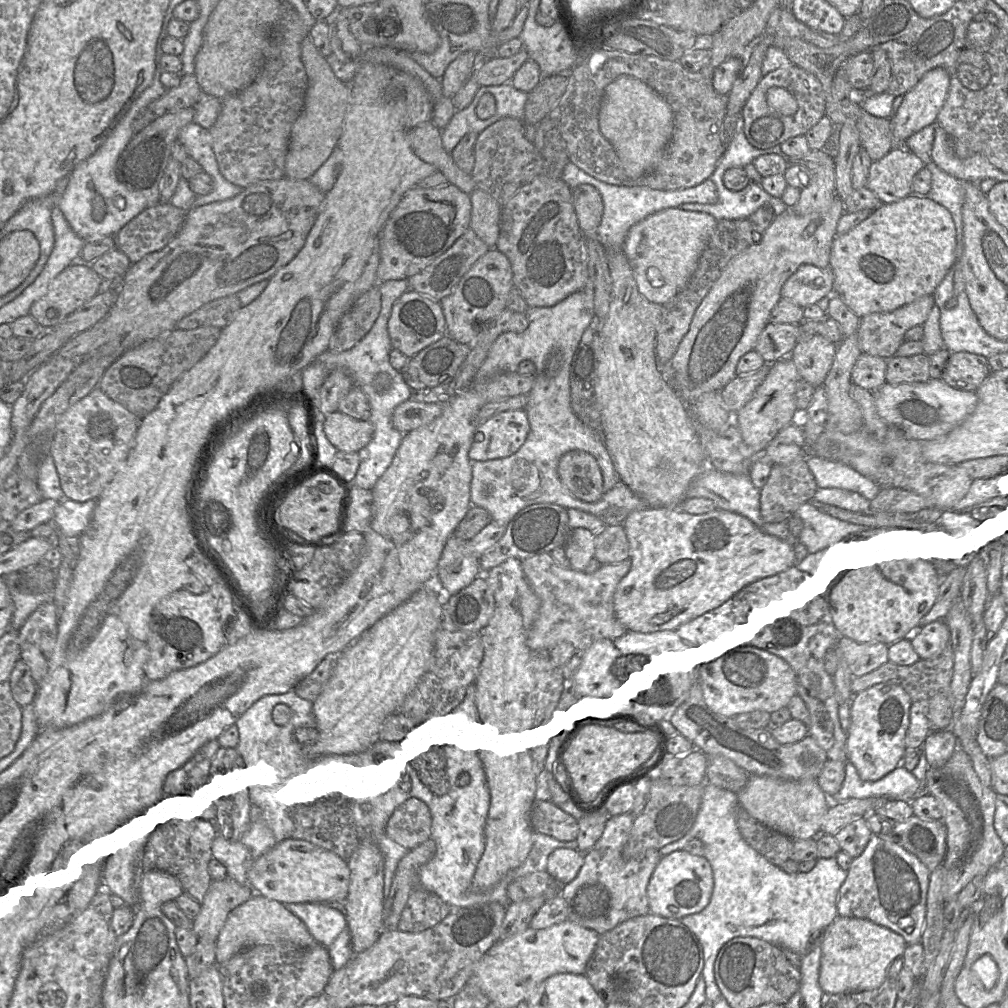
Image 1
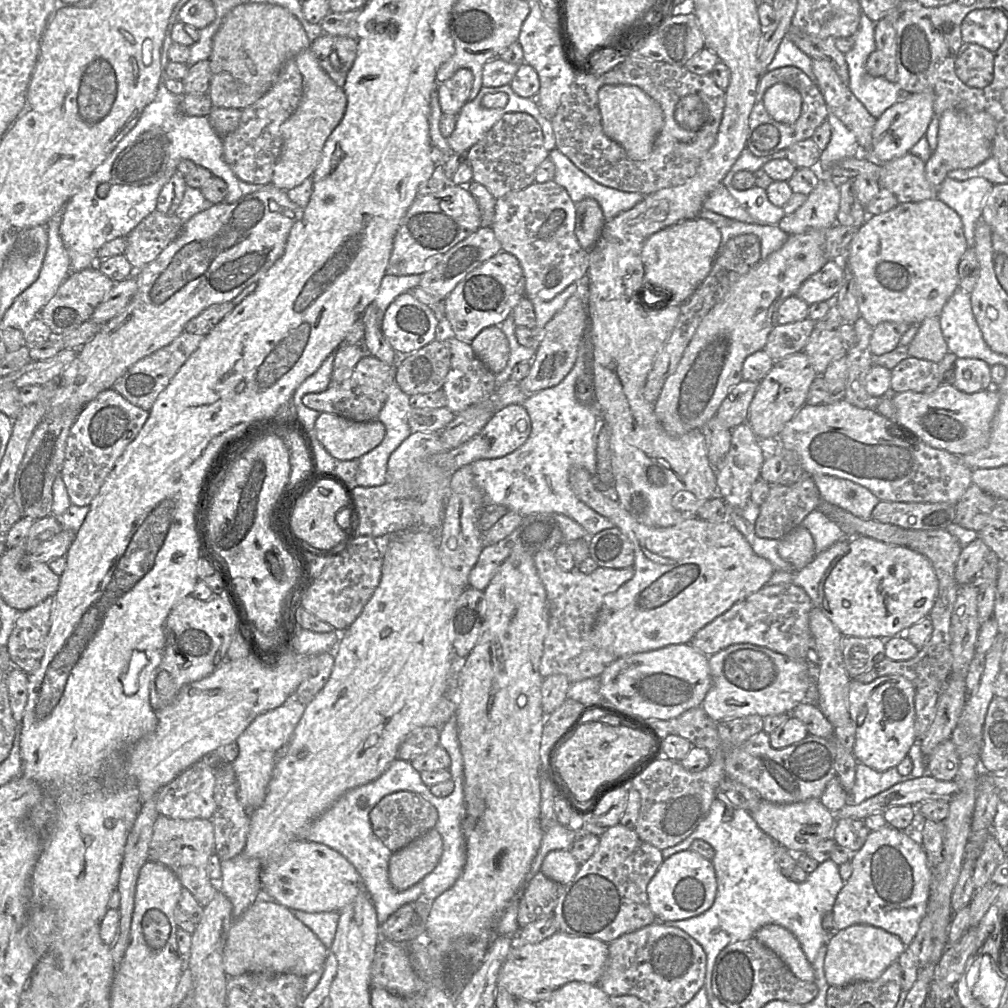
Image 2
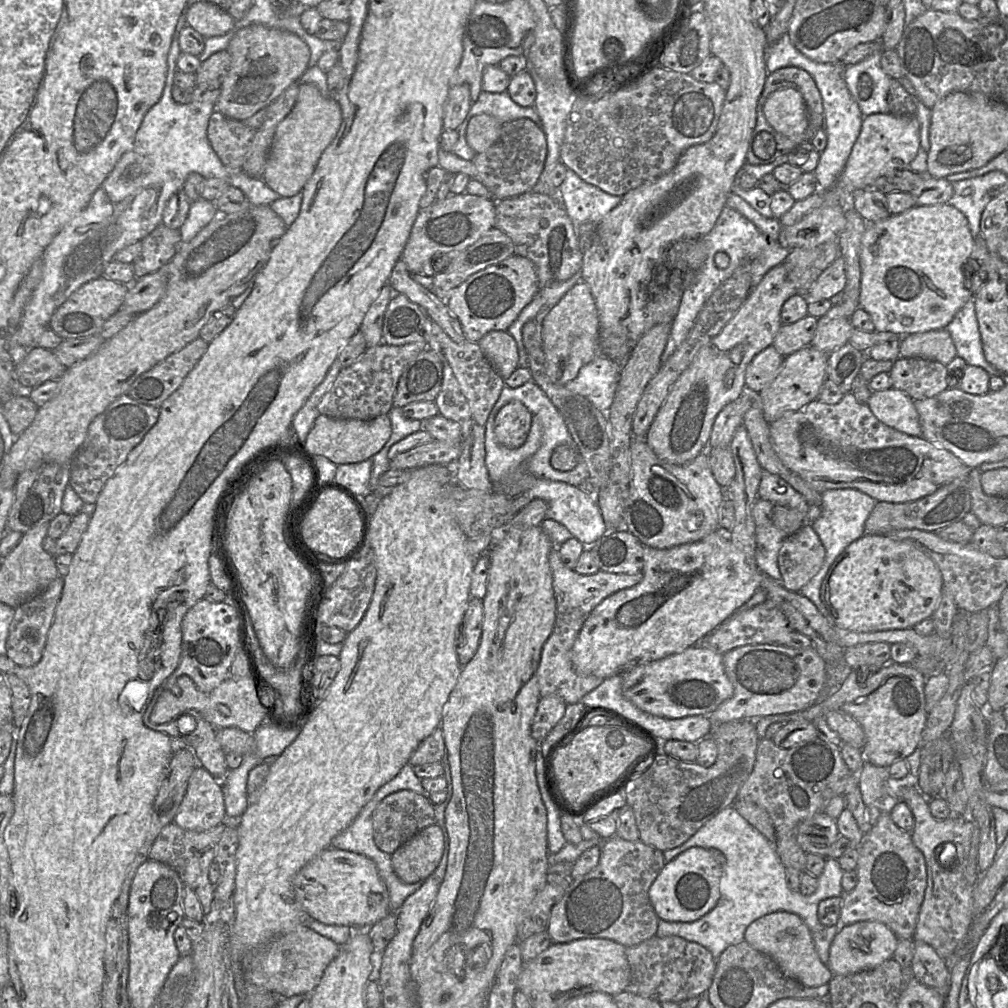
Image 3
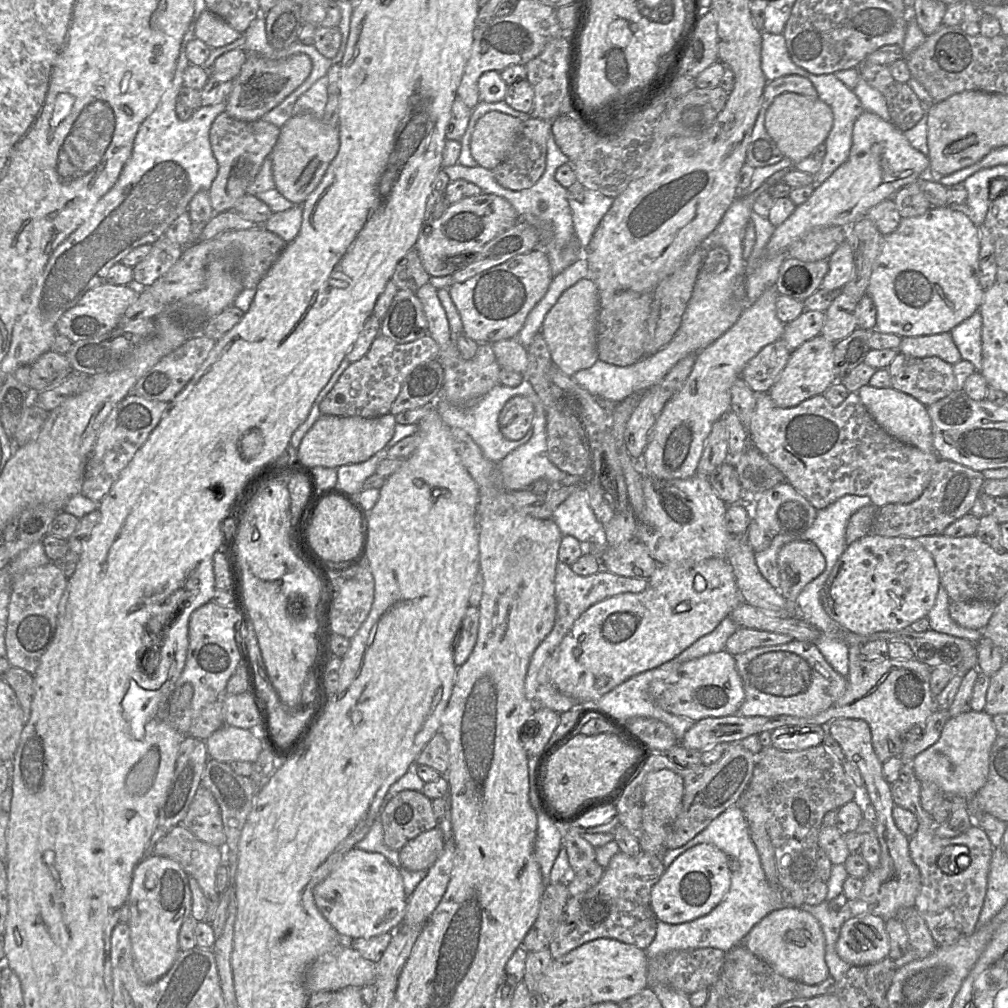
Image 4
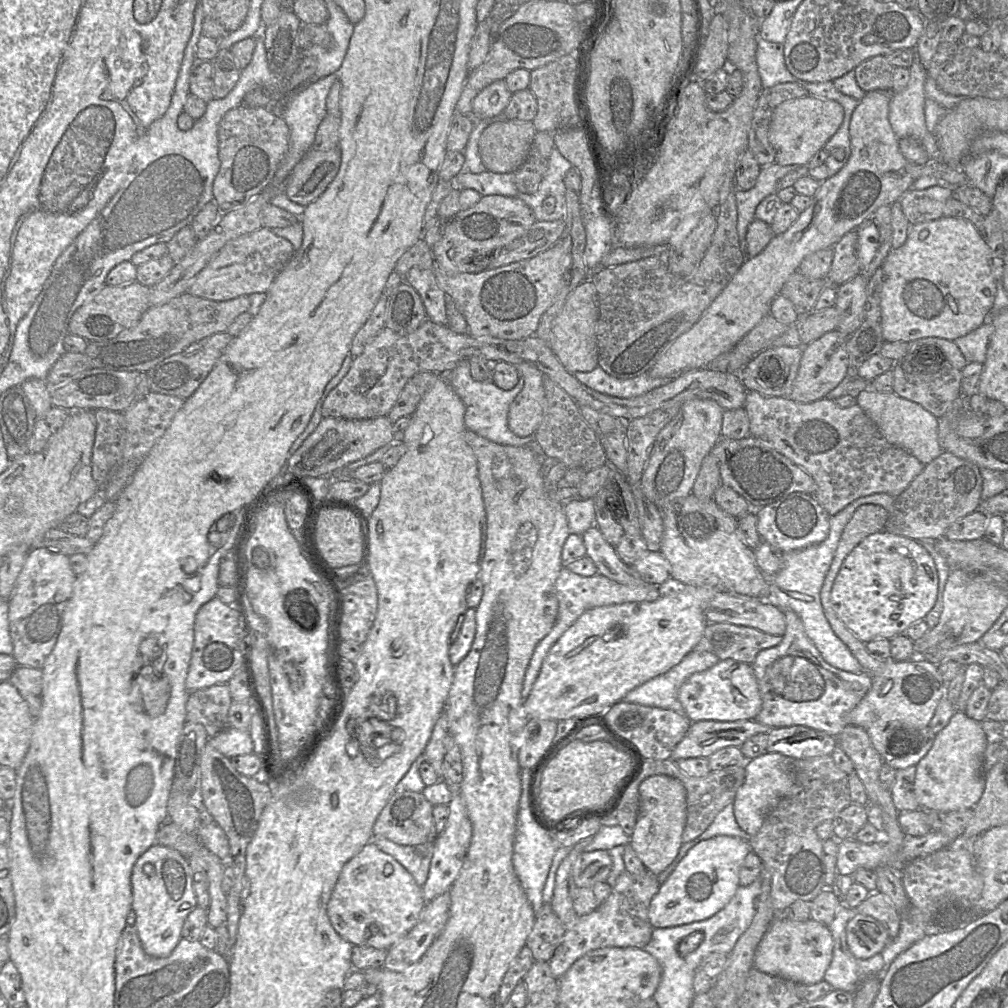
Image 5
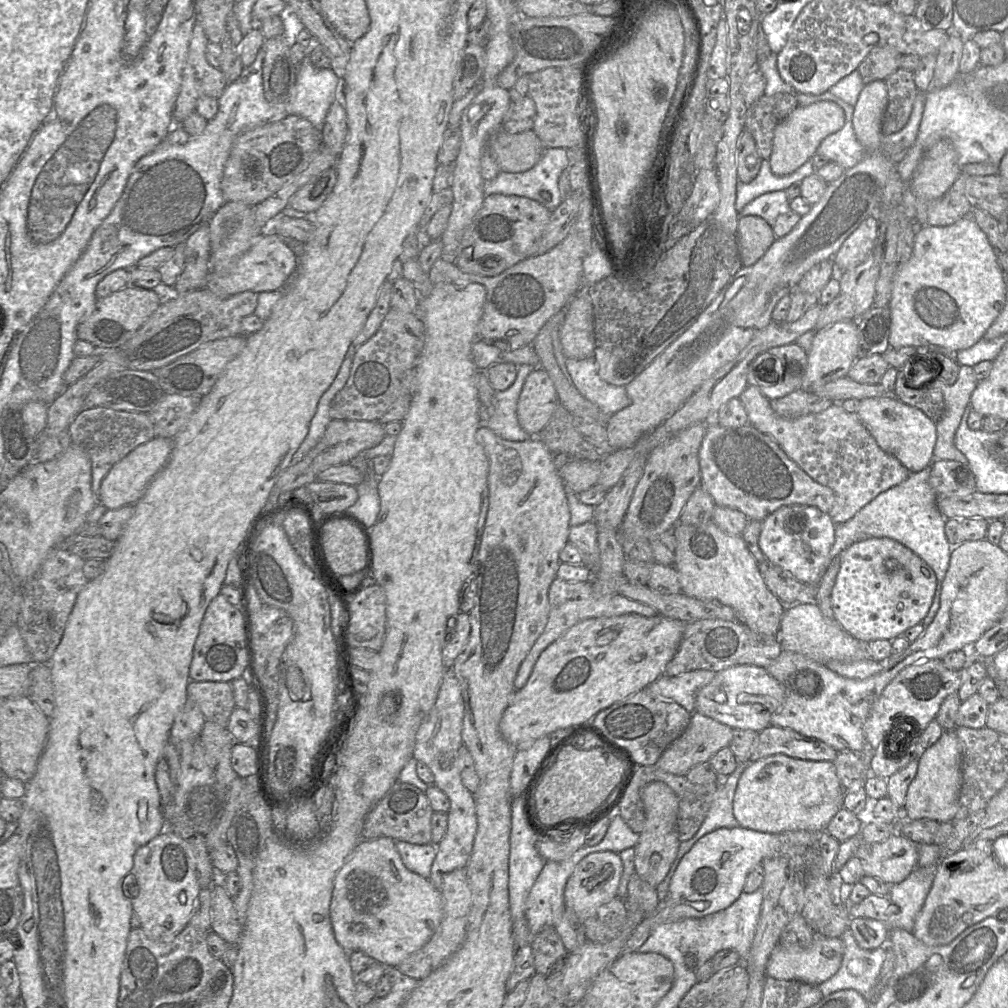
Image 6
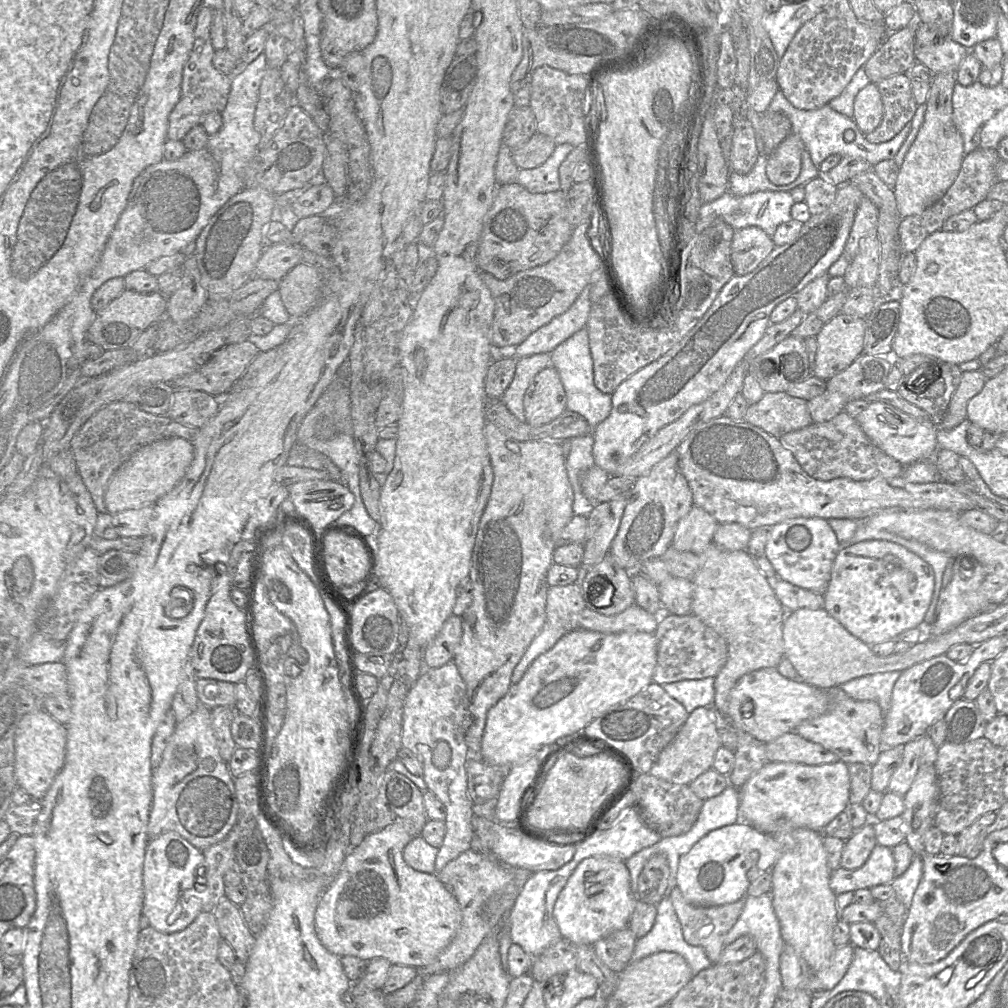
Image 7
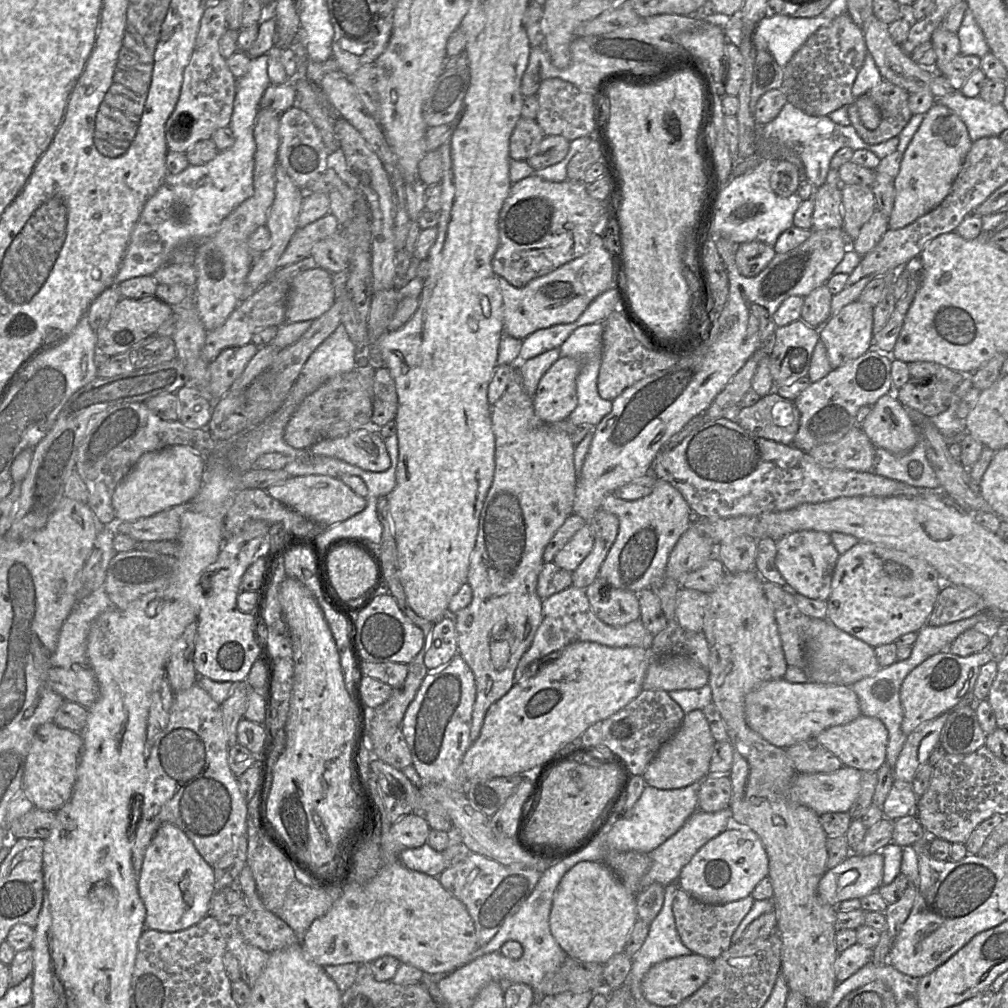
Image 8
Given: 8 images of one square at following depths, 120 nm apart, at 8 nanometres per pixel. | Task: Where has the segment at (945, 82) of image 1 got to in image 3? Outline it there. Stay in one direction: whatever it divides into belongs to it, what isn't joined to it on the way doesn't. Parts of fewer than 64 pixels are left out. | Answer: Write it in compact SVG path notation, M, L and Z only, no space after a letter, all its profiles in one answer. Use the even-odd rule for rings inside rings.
M875 113L865 116L849 159L833 185L841 197L844 213L848 205L853 207L853 194L856 190L873 187L877 178L910 168L909 165L919 149L920 123L916 116L899 116L892 113Z

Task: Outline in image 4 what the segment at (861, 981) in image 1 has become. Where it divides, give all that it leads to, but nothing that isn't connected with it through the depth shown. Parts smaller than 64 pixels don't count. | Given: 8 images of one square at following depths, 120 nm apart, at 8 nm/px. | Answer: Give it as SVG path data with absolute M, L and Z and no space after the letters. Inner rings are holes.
M871 914L848 918L836 942L838 956L851 966L873 964L887 958L890 943L885 921Z

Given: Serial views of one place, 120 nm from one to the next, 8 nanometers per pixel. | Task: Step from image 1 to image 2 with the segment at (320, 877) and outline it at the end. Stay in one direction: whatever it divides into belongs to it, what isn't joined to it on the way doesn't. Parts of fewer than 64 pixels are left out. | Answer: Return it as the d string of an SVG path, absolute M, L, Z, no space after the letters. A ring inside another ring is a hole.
M294 840L285 848L285 854L263 865L260 882L265 897L275 900L288 909L298 909L305 912L339 912L364 890L361 876L354 866L338 851L317 842Z

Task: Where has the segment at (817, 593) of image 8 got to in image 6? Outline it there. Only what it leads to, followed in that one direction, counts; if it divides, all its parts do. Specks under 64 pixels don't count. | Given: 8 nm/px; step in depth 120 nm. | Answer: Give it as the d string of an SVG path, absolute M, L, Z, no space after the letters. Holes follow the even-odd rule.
M781 506L762 522L758 545L766 561L789 572L796 580L817 586L828 568L834 543L835 523L829 514L814 506Z

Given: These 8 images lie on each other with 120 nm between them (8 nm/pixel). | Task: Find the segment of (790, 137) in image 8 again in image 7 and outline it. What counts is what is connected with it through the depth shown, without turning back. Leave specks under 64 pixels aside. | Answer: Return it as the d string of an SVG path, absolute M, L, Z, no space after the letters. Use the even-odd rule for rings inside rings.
M778 89L773 97L768 110L781 112L787 116L791 122L792 133L801 138L817 168L820 167L820 164L829 155L839 154L842 157L855 156L865 159L873 169L880 161L895 158L912 127L912 123L908 122L891 140L881 143L871 143L866 140L865 135L858 129L854 119L833 110L828 104L814 110L798 109L789 102L780 89Z

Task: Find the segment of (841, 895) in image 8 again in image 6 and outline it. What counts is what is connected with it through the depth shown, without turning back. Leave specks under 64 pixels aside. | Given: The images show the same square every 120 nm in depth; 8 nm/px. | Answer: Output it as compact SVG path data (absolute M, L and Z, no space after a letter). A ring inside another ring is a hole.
M894 833L888 839L879 843L864 843L858 847L852 857L839 870L841 882L855 884L864 876L871 876L893 885L903 881L917 867L919 853L917 845L904 835Z

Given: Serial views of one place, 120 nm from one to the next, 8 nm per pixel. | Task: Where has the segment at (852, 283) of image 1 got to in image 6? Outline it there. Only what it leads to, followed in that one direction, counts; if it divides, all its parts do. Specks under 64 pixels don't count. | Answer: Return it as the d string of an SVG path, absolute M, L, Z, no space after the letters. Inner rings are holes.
M966 216L948 226L918 226L912 255L906 263L898 265L894 275L891 298L888 304L891 314L891 325L888 338L890 348L898 349L904 346L919 347L936 345L951 351L959 351L973 346L983 338L987 329L1002 310L1006 301L1006 286L1007 277L998 262L996 252L990 244L987 235L971 216Z

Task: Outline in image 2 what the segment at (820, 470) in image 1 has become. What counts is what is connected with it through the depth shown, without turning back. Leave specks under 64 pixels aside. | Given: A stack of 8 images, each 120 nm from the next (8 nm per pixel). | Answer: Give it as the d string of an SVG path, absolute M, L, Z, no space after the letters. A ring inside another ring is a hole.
M814 475L821 499L854 516L868 520L874 507L880 502L867 488L850 480L828 475Z

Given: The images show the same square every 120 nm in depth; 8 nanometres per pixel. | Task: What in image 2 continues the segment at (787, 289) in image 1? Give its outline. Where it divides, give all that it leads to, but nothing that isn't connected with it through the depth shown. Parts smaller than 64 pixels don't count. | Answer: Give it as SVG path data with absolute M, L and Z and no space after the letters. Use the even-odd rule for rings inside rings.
M830 259L816 273L806 279L796 295L808 305L815 302L827 301L836 295L844 280L844 261Z

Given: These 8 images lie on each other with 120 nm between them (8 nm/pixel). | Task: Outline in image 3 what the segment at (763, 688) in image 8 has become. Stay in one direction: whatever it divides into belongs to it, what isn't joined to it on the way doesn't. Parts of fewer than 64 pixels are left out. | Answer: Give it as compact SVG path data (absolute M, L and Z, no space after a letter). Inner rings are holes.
M702 644L636 666L622 675L623 696L641 710L664 718L709 716L734 694L733 685L725 672L723 654Z

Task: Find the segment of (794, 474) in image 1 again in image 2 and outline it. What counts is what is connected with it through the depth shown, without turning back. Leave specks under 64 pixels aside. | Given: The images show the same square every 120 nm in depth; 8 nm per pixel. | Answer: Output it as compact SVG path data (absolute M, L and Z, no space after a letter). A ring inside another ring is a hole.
M806 473L792 485L770 485L769 494L759 507L755 532L761 538L780 540L793 529L802 525L803 520L817 509L819 503L819 489L814 479Z

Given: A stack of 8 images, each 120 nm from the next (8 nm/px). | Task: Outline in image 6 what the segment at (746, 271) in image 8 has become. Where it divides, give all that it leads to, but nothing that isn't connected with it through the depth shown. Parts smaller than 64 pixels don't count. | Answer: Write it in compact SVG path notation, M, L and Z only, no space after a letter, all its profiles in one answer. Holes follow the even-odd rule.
M739 216L737 241L742 266L755 264L776 240L773 228L760 216Z

